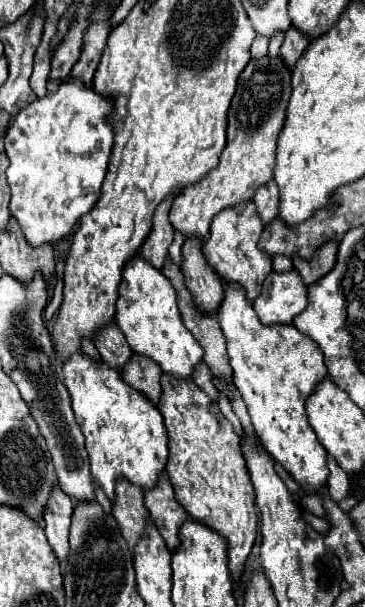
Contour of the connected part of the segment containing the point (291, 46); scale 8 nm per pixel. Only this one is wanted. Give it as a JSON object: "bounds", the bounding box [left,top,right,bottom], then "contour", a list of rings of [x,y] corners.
{"bounds":[280,26,310,68],"contour":[[[292,26],[286,30],[286,38],[280,48],[280,56],[284,62],[288,62],[290,68],[296,64],[296,60],[304,54],[306,46],[310,44],[310,38],[306,38],[302,32],[296,32],[296,30],[298,28],[292,28]]]}

